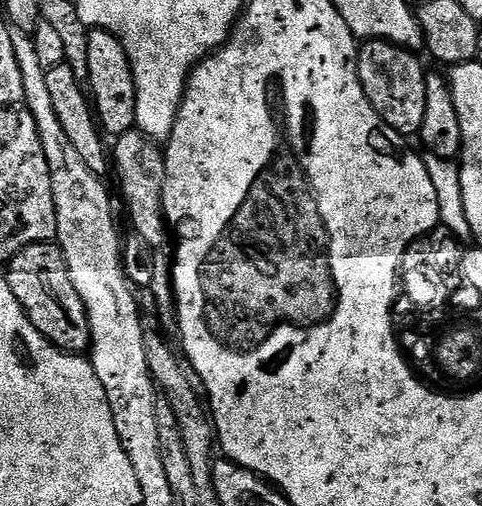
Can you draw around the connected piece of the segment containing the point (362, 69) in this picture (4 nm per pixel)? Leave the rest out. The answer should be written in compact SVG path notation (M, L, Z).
M372 39L359 46L356 60L358 80L366 94L366 103L375 107L383 121L403 137L417 136L421 132L424 109L426 108L426 76L428 71L427 68L422 68L421 61L414 55L417 54L413 50L399 47L397 43L389 43L387 39Z

